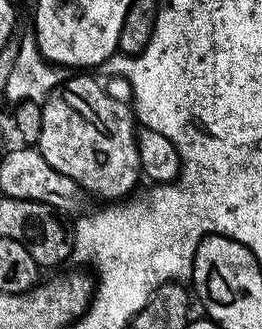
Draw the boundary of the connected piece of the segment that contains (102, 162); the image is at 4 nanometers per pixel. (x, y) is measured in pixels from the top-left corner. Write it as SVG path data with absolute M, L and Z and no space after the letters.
M71 78L57 86L42 103L42 128L38 143L40 155L46 164L50 164L50 168L62 172L62 176L70 176L70 180L74 180L89 195L114 198L110 200L123 199L133 193L131 190L135 188L136 181L142 178L133 107L127 101L119 102L114 95L107 94L92 78Z

